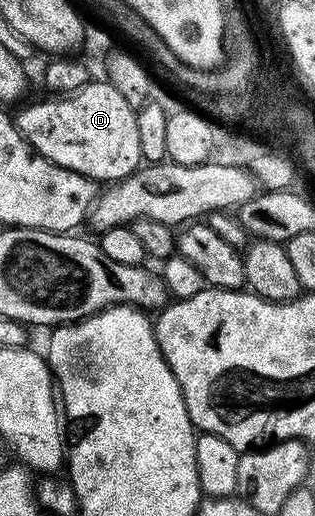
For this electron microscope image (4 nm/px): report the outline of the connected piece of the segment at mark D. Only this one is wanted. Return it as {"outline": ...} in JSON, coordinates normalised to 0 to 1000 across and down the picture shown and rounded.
{"outline":[[[286,155],[260,174],[216,186],[143,186],[130,198],[130,236],[143,242],[143,285],[137,297],[152,314],[216,329],[251,333],[270,345],[292,345],[321,357],[381,353],[416,343],[451,320],[441,295],[441,240],[435,215],[422,213],[403,190],[359,171],[337,155]]]}

